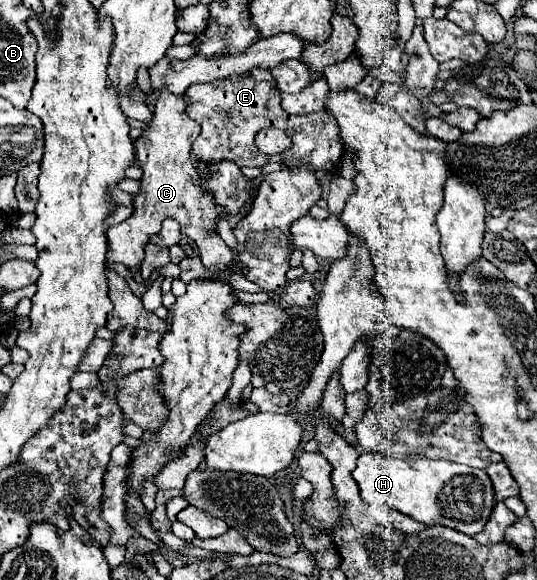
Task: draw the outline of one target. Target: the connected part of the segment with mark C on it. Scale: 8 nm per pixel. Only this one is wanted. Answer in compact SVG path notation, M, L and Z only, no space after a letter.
M161 91L153 119L143 129L143 135L135 141L137 163L143 169L141 195L135 199L133 215L107 229L107 239L111 243L107 263L123 263L127 269L139 273L145 259L145 245L151 241L151 235L161 231L161 223L171 217L177 219L181 232L189 236L198 248L199 257L210 274L220 273L233 264L230 248L214 232L214 221L217 217L215 199L201 187L199 173L191 161L191 145L201 133L199 123L185 115L187 99L175 97L169 91Z

